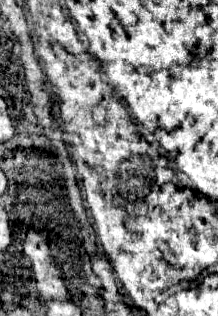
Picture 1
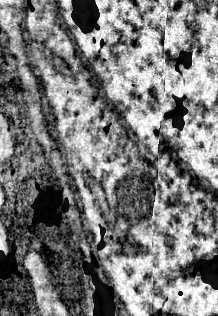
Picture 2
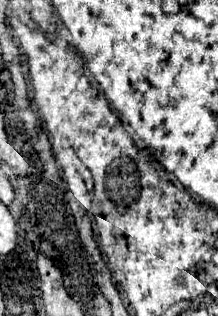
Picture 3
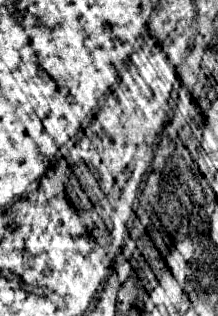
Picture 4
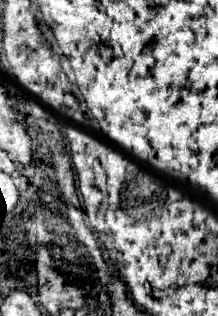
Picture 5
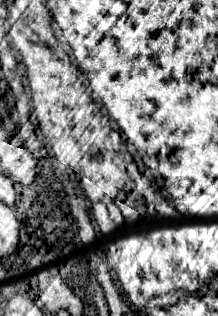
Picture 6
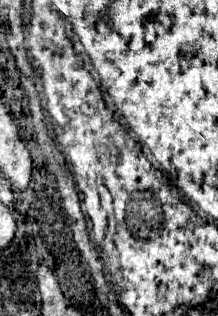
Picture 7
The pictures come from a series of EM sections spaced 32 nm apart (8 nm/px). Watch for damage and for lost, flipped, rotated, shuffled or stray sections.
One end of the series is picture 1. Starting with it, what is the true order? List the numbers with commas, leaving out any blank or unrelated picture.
1, 2, 4, 3, 6, 7, 5

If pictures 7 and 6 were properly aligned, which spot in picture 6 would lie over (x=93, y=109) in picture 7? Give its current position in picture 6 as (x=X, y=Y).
(x=74, y=103)

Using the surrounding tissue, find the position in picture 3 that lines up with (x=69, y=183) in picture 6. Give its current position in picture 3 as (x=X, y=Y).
(x=41, y=155)

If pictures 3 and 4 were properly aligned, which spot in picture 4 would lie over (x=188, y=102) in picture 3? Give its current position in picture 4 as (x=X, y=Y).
(x=18, y=112)

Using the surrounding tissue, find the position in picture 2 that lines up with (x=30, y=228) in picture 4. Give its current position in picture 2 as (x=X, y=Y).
(x=187, y=213)

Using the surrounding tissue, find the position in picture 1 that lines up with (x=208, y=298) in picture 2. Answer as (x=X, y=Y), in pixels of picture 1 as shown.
(x=208, y=313)

